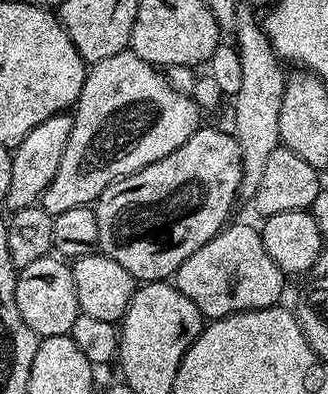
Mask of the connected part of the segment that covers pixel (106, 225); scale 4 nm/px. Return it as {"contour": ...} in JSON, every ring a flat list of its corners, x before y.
{"contour":[[202,126,197,129,195,134,191,134,191,138,187,138,187,142,183,142,183,146,179,146,171,154,167,154,167,158,159,158,159,162,151,162,151,166,147,166,143,170,133,172,130,176,122,176,121,179,109,184,101,191,101,195,95,201,95,211,97,214,97,225,99,226,99,234,97,235,96,247,99,249,100,255,111,258,115,262,119,262,119,266,123,266,123,270,127,270,127,274,133,276,137,282,165,282,170,278,176,277,179,266,187,258,191,258,191,254,195,254,195,250,199,250,199,246,212,238,215,233,220,232,226,227,227,221,230,219,229,211,233,208,233,203,239,200,241,191,241,148,237,144,236,135,221,132,218,128,212,126]]}

